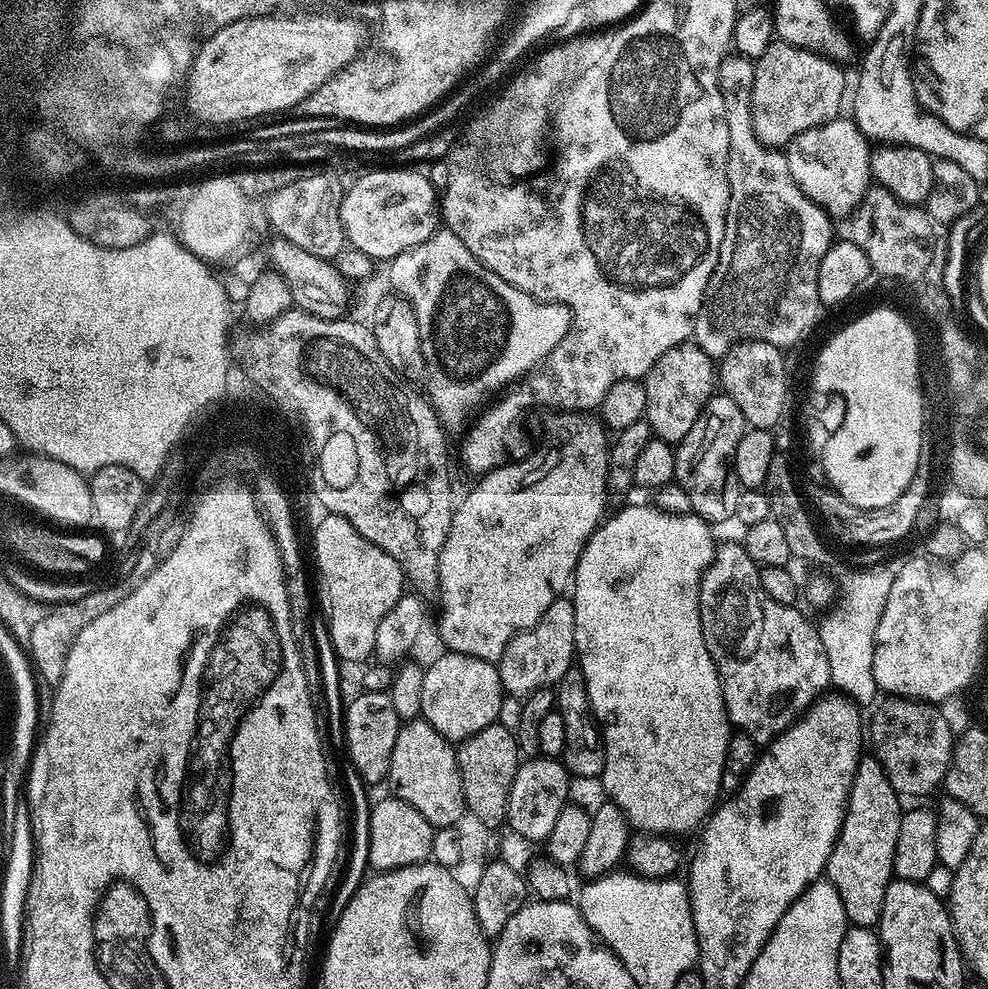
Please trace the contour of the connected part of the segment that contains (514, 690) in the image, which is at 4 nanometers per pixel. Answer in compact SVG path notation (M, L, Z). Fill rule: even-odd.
M557 598L550 602L546 614L538 618L534 626L522 630L506 646L498 662L500 681L505 693L510 696L527 698L539 688L552 688L559 684L566 670L573 667L576 655L574 642L574 606L571 599Z

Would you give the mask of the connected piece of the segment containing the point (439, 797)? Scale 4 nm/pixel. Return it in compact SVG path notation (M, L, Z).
M422 718L401 723L398 738L394 742L394 754L390 754L390 770L386 784L387 787L392 787L389 788L391 795L397 800L414 806L414 810L418 810L418 814L422 814L422 818L426 818L426 822L430 822L433 829L459 825L459 820L466 816L462 782L453 741L442 738L442 734L438 734L438 730L434 730L434 726L430 726Z

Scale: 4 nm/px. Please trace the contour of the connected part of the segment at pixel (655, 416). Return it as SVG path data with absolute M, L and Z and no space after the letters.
M685 342L666 350L658 362L642 377L642 383L646 390L646 410L644 419L652 428L652 435L655 439L664 440L670 445L679 444L686 434L690 434L690 426L698 422L698 418L704 413L706 402L717 391L718 388L718 368L713 357L708 356L694 342Z

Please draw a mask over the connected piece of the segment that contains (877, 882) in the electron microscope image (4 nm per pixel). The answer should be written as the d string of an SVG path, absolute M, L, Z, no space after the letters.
M865 755L854 774L854 782L848 795L848 808L844 811L844 821L840 827L840 837L836 840L826 869L826 879L834 886L834 890L838 890L838 898L842 898L842 910L846 910L849 925L871 929L879 925L882 902L886 898L888 885L894 879L892 863L902 815L900 804L902 804L901 797L896 795L894 786L890 786L890 778L886 778L886 770L880 765L880 761L875 755Z

